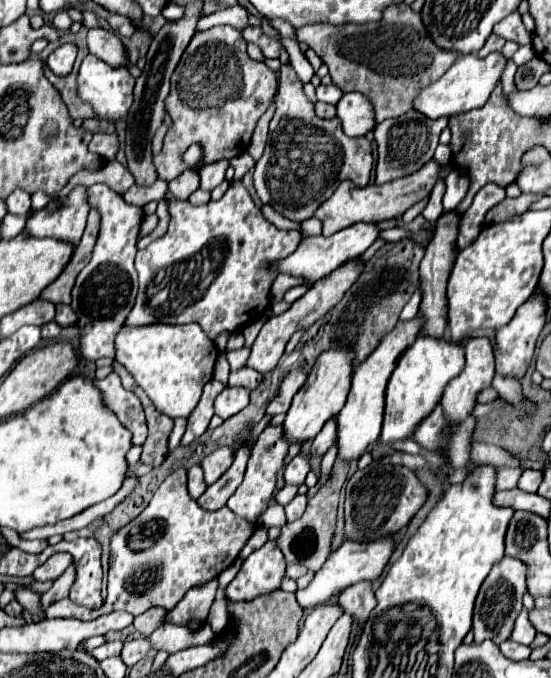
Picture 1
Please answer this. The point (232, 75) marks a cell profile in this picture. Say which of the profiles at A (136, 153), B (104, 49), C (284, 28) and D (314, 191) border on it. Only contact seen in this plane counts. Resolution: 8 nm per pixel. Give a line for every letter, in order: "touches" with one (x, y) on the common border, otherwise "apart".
A: touches (174, 71)
B: apart
C: apart
D: touches (276, 89)

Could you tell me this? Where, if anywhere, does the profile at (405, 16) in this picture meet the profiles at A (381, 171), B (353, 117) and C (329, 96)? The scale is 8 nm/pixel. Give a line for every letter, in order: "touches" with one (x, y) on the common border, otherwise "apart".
A: touches (393, 117)
B: touches (367, 99)
C: touches (338, 87)

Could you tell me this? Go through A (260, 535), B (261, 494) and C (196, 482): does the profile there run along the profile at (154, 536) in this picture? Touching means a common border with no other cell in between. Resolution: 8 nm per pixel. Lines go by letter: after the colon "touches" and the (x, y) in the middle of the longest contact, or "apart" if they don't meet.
A: touches (247, 540)
B: touches (239, 516)
C: touches (187, 487)

